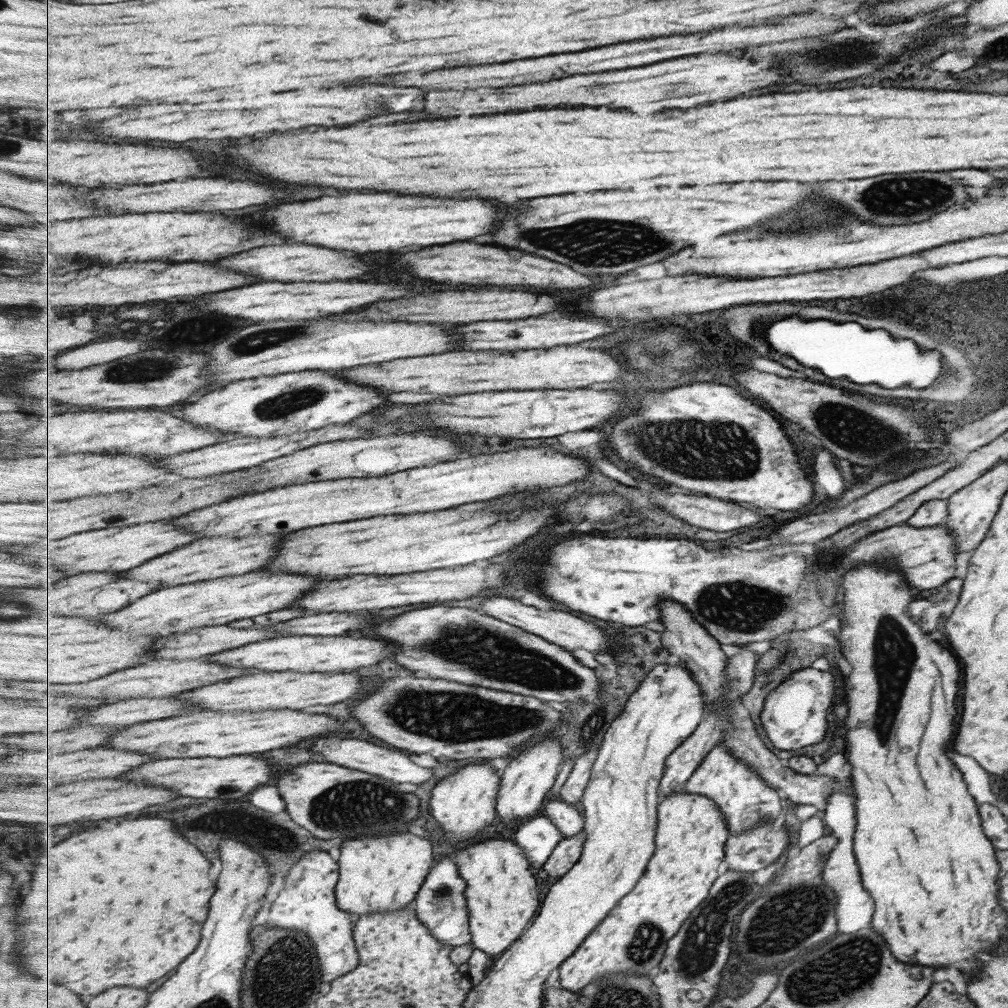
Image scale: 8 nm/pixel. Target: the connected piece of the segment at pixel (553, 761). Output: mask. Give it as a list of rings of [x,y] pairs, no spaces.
[[[549,738],[543,740],[541,744],[525,748],[510,760],[501,772],[501,789],[499,789],[496,806],[498,816],[505,826],[513,826],[521,820],[533,819],[545,813],[545,804],[549,800],[550,790],[557,780],[559,766],[563,762],[561,754],[563,754],[561,744]]]

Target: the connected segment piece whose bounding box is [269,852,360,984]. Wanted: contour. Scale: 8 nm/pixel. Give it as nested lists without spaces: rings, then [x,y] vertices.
[[[327,852],[305,854],[289,872],[287,880],[270,909],[271,926],[305,932],[317,946],[321,956],[323,982],[332,984],[337,978],[350,972],[360,964],[360,954],[354,938],[356,917],[341,910],[337,904],[336,886],[340,880],[340,864]]]

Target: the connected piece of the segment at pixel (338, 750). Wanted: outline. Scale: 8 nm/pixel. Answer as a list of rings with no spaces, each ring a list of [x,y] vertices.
[[[335,736],[333,738],[321,738],[321,740],[315,742],[315,750],[325,754],[327,762],[335,762],[335,764],[341,764],[341,766],[347,766],[347,768],[357,768],[357,770],[383,776],[383,778],[399,782],[399,784],[405,784],[405,782],[424,784],[435,776],[435,772],[431,768],[415,764],[409,756],[405,756],[401,752],[395,752],[395,750],[381,748],[381,746],[365,742],[365,740],[341,740],[341,738],[335,738]]]

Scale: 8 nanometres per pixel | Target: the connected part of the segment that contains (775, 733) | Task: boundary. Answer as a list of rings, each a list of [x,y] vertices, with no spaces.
[[[805,667],[797,671],[792,671],[792,673],[783,683],[781,683],[775,690],[771,691],[769,695],[767,695],[764,704],[764,710],[760,715],[762,728],[766,731],[769,741],[771,741],[773,746],[778,750],[790,750],[796,753],[799,753],[801,750],[805,750],[805,746],[809,746],[809,744],[819,744],[819,742],[825,738],[825,728],[827,728],[827,714],[829,714],[829,710],[831,710],[831,706],[833,706],[833,700],[835,700],[835,696],[840,696],[840,694],[835,694],[835,680],[833,680],[833,676],[831,676],[831,674],[827,674],[827,671],[821,672],[821,670],[815,670],[815,668],[812,667]]]

